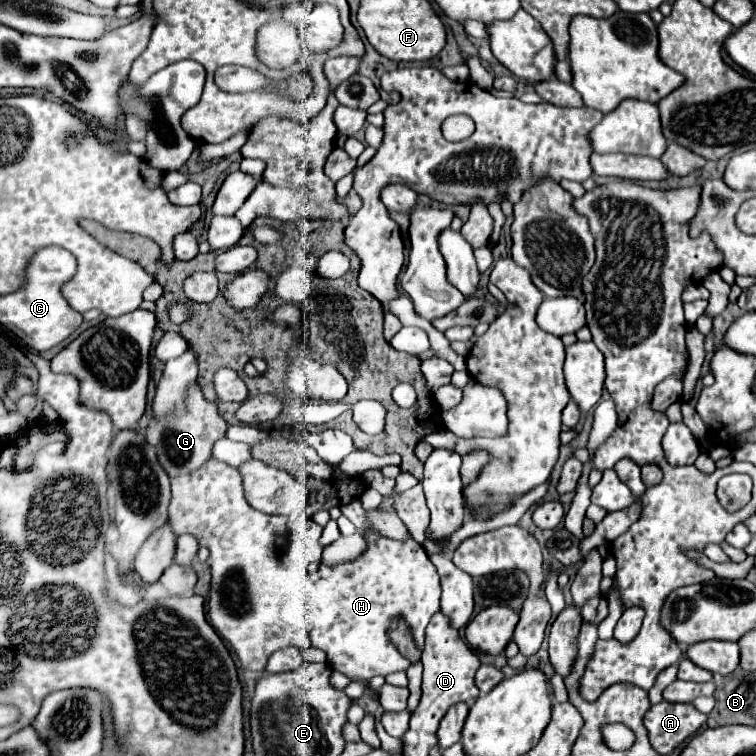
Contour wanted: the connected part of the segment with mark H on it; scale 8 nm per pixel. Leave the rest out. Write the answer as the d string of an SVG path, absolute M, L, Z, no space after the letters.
M383 537L377 545L369 545L367 555L359 559L359 563L349 563L347 567L319 567L315 575L309 577L307 583L307 601L305 601L305 619L309 621L309 633L313 639L313 647L327 653L327 665L335 671L341 671L351 681L369 681L375 675L389 675L395 671L407 671L411 665L409 659L403 659L393 643L387 639L387 629L395 629L397 617L403 617L413 633L415 643L423 649L425 627L431 617L439 611L441 599L441 583L435 565L429 561L425 549L411 539L411 543L399 543L395 539Z

